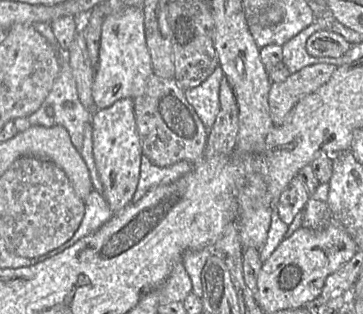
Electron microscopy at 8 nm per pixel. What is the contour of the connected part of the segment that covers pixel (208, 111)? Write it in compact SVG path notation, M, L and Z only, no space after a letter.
M217 67L199 86L185 89L185 97L192 105L204 126L210 130L220 110L219 89L224 73Z

